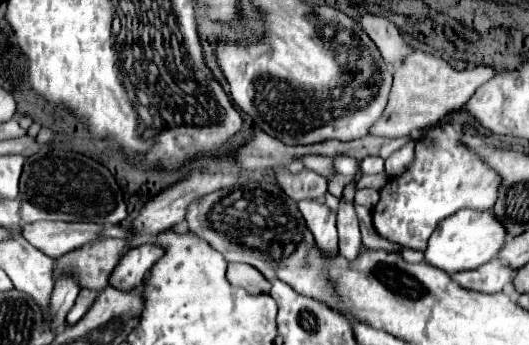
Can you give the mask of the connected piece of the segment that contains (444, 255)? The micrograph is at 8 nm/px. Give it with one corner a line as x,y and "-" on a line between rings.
459,211
449,219
443,219
443,223
439,223
433,235
429,237
425,249
425,263
443,269
445,273
467,271
491,261
497,255
497,251
503,247
503,243
505,243
503,225
495,219
491,211
483,211
483,213

